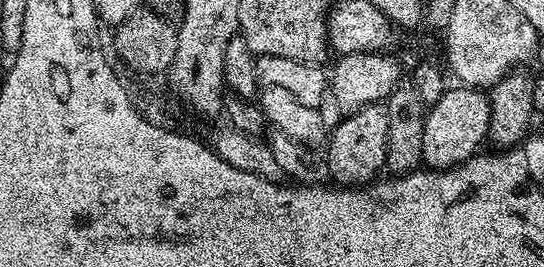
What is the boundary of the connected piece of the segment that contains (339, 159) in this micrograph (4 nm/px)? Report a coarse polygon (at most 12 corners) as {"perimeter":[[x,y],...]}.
{"perimeter":[[386,106],[344,114],[325,144],[344,189],[387,166]]}

